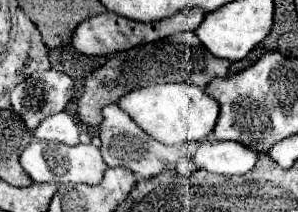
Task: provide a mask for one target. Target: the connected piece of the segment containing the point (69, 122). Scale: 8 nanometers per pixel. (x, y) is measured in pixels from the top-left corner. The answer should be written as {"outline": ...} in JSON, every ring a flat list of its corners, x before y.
{"outline":[[67,111,53,113,45,117,39,127,33,131,35,139,45,139,45,141,59,141,65,145,75,145,79,143,79,127,75,125,73,117]]}

